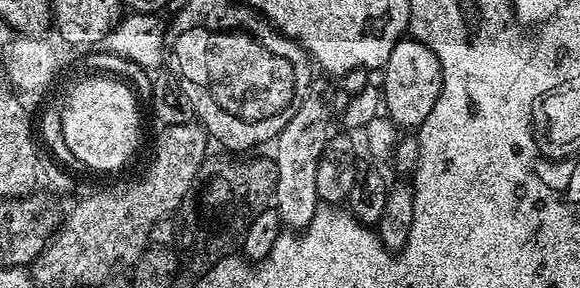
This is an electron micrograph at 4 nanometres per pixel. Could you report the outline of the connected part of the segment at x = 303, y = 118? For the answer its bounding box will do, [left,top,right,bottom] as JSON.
[272,89,336,229]

